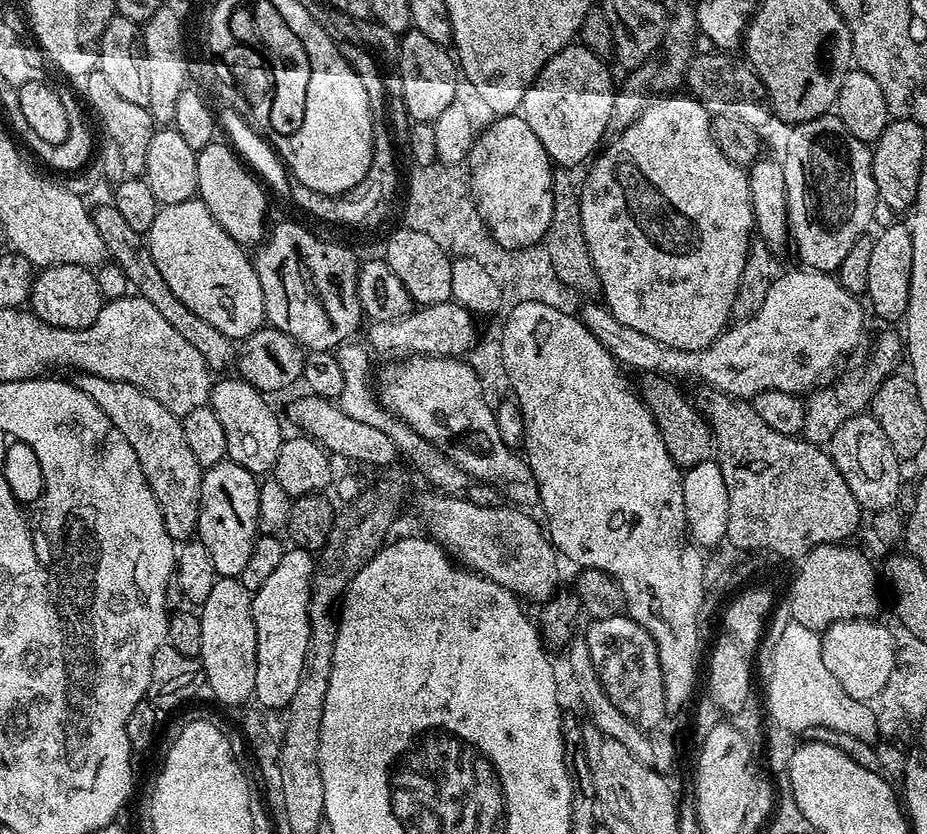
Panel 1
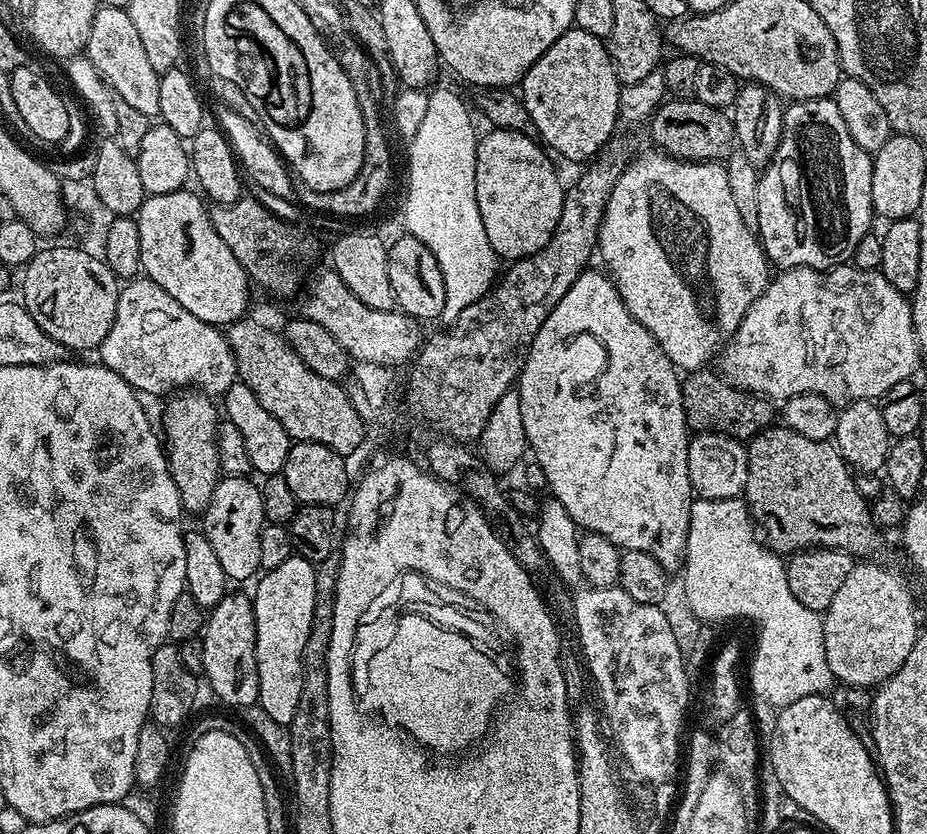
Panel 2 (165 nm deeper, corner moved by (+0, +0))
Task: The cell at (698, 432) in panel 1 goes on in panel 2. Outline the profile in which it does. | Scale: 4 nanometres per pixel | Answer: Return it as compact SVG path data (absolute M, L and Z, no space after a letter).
M705 366L695 372L687 373L680 385L686 422L693 433L724 432L741 442L747 442L764 429L773 427L773 401L766 396L757 396L754 392L736 388L724 379L719 371L711 372L710 369L711 367Z

